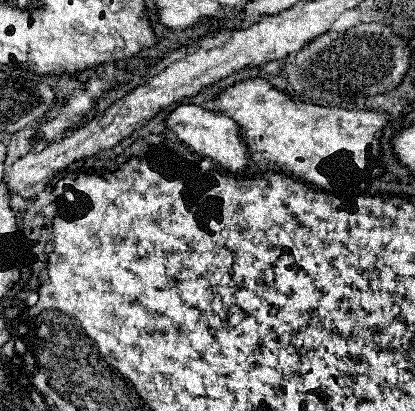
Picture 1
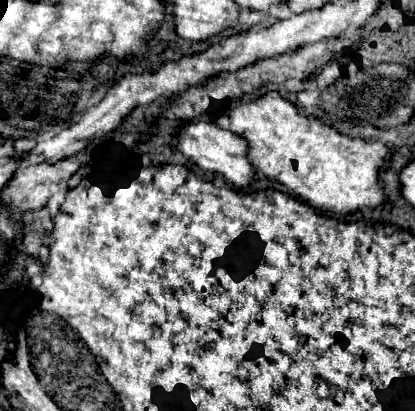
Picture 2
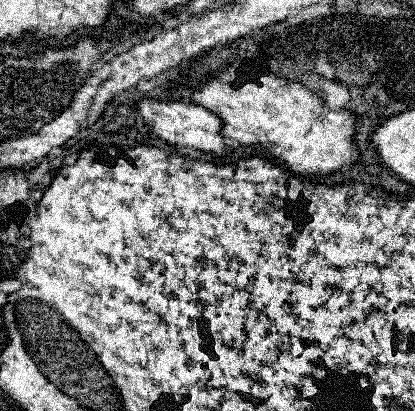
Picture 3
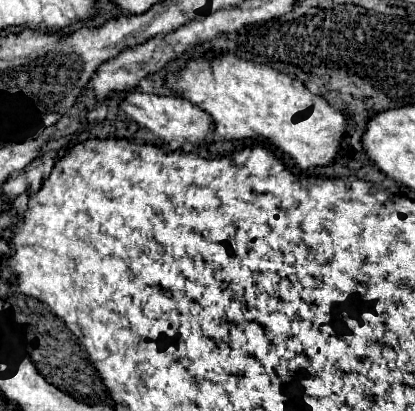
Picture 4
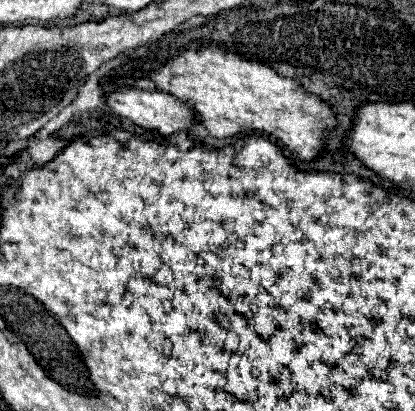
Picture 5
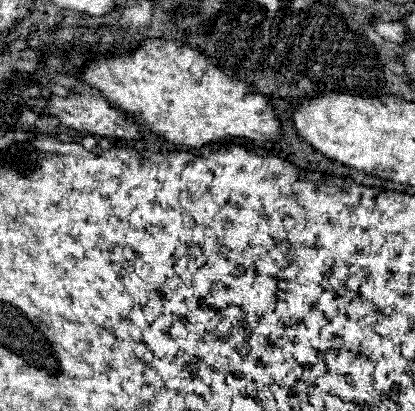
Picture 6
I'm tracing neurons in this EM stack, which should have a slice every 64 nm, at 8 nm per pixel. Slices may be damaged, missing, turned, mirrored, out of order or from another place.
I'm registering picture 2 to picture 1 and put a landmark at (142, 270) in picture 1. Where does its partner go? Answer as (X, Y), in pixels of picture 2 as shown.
(148, 285)

